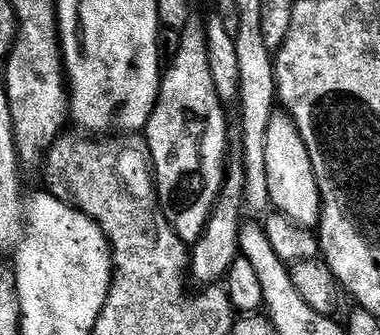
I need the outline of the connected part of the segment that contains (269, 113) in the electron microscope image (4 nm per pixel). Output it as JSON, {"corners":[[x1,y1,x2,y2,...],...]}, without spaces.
{"corners":[[261,23,239,24,235,36,236,51,240,69,241,90,241,133,243,135,243,171,246,173,246,185,243,187,243,196,246,206,251,210,266,214,270,210,268,173,265,170,265,149,268,143,269,121,275,114,277,105,278,87,275,79,275,64,273,53,268,49,263,38]]}

